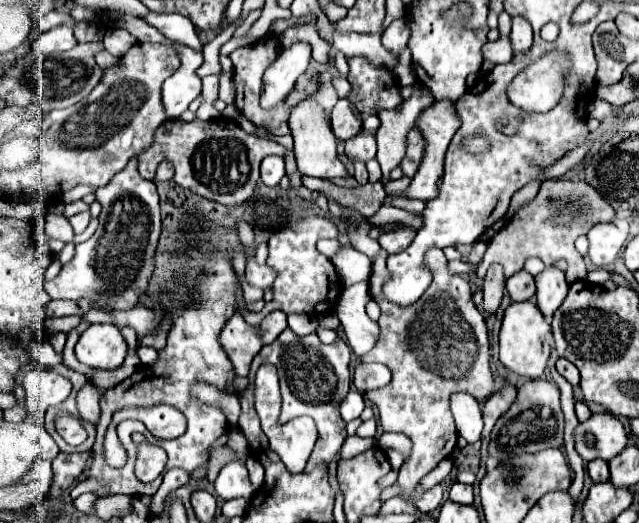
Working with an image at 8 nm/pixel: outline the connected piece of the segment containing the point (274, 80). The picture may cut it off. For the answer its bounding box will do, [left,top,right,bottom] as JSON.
[260,42,310,110]

